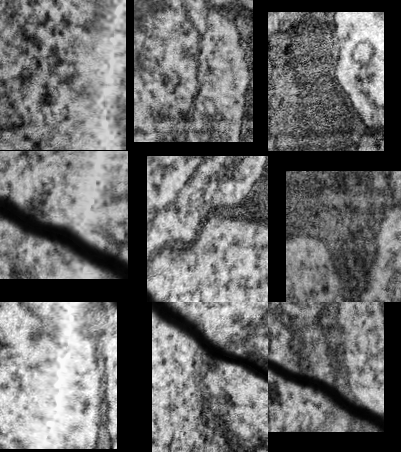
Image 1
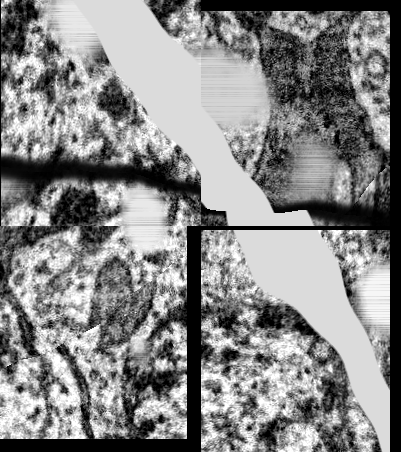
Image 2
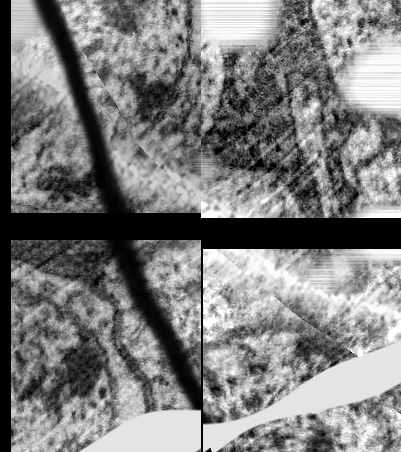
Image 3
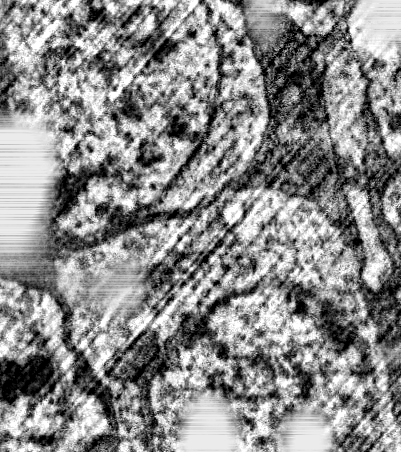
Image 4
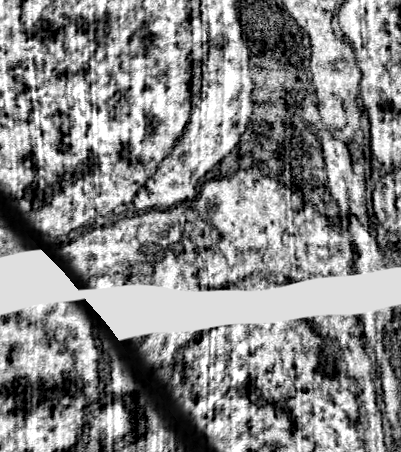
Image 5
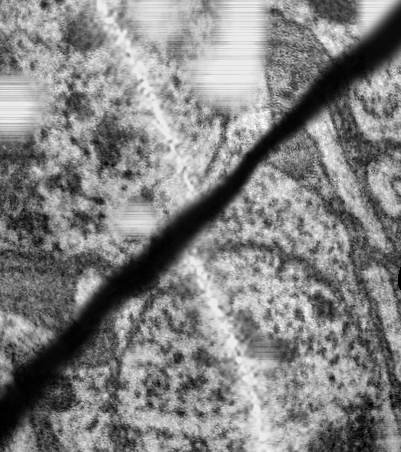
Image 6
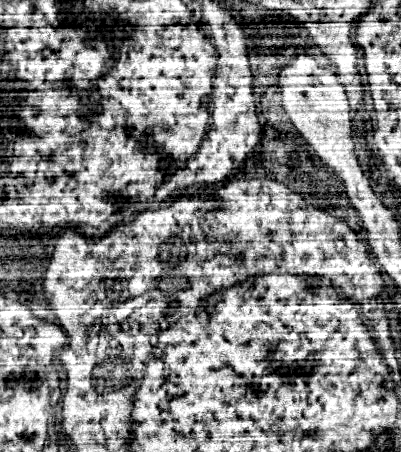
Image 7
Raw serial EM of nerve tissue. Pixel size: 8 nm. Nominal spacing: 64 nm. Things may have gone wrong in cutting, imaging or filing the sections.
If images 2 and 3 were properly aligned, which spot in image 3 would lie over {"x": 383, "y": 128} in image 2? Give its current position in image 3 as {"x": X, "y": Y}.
{"x": 343, "y": 66}

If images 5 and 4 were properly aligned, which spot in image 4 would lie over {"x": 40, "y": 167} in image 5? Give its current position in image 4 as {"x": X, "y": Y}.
{"x": 63, "y": 163}

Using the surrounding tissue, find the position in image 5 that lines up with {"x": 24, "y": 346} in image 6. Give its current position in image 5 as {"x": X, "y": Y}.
{"x": 27, "y": 318}

